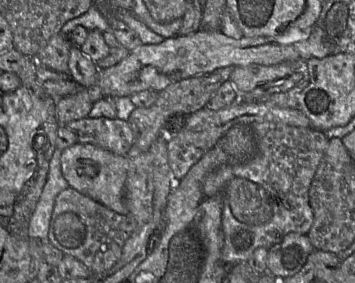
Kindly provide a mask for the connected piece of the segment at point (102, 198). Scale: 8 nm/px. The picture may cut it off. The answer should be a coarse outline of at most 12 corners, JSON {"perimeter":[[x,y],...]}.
{"perimeter":[[77,142],[61,171],[78,192],[122,215],[128,156]]}

